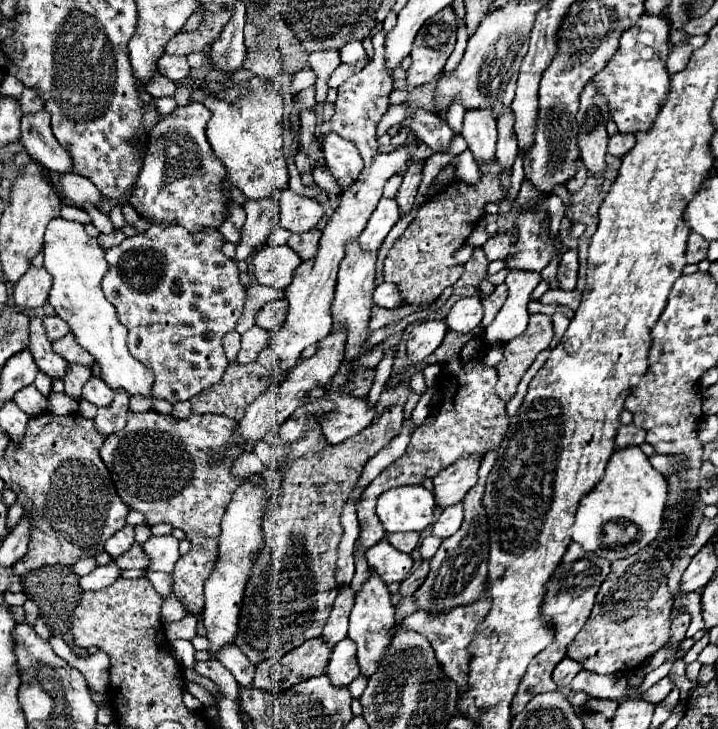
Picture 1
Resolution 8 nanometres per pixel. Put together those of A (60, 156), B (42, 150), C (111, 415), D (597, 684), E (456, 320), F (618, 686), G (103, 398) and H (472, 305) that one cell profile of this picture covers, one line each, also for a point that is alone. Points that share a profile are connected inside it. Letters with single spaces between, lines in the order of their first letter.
A B
C
D F
E H
G

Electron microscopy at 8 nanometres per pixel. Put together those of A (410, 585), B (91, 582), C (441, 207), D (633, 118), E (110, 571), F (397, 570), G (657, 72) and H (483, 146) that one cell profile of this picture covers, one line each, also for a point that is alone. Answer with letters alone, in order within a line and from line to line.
A
B E
C
D G
F
H

